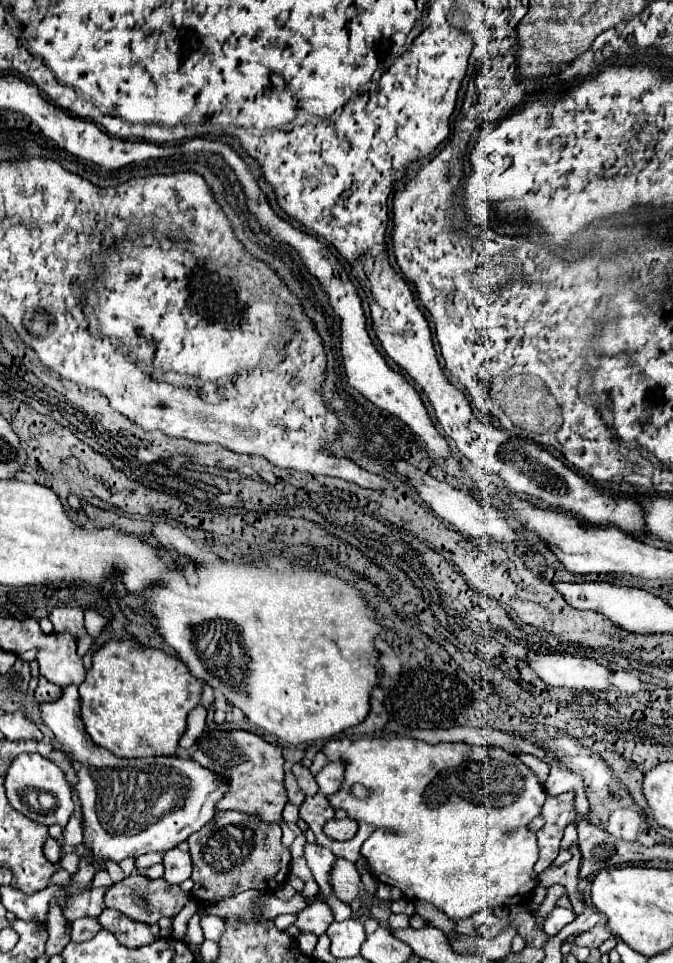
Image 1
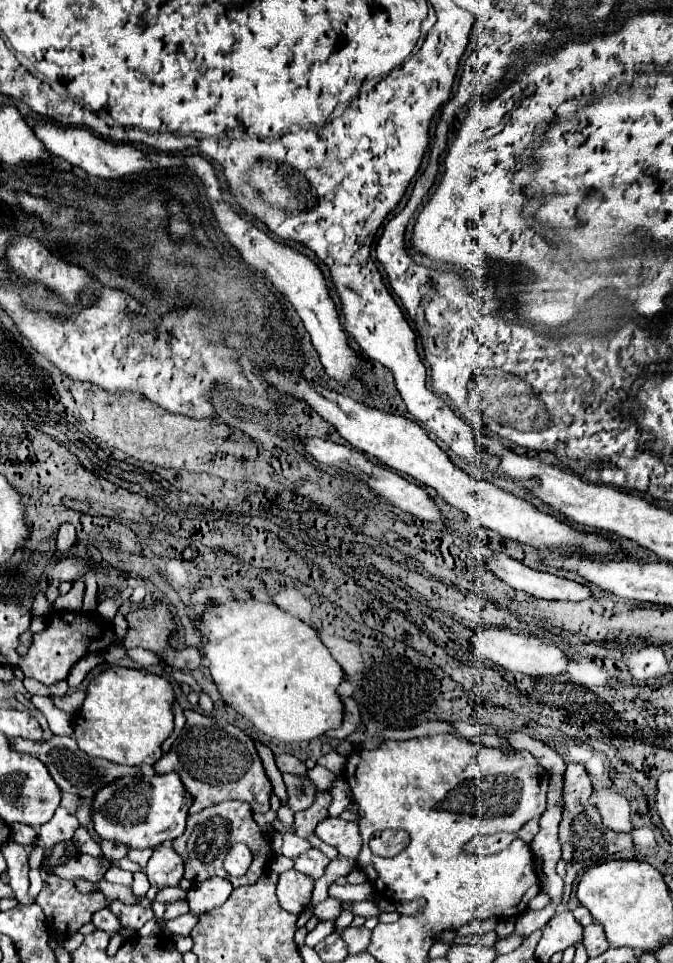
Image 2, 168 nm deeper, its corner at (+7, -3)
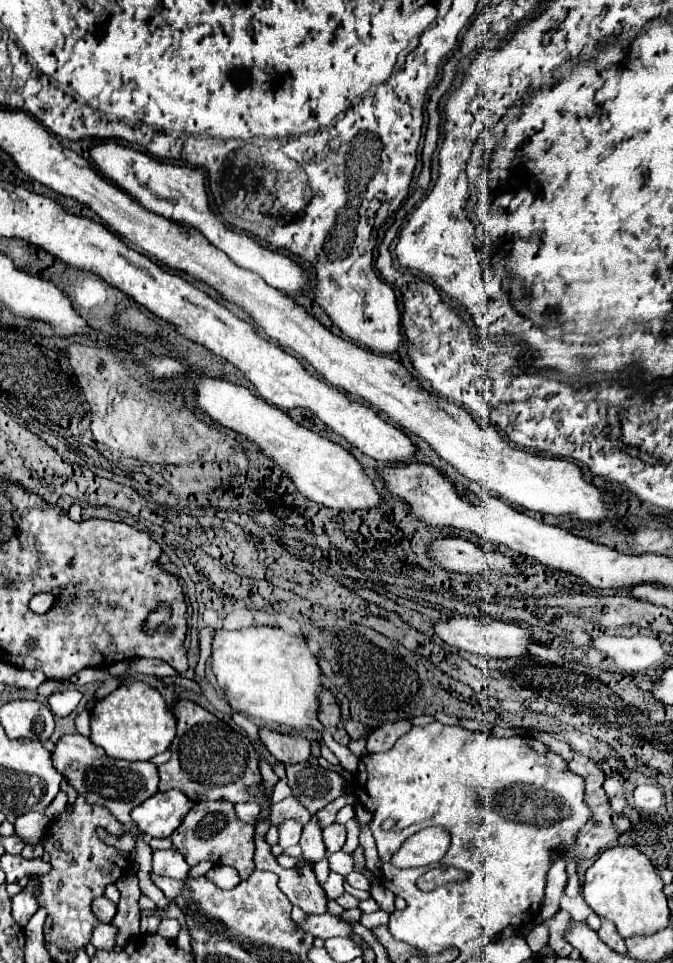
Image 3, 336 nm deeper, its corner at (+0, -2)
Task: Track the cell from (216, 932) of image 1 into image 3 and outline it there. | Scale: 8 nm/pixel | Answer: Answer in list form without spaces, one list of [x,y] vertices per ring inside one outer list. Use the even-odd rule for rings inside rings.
[[[162,919],[160,927],[158,927],[158,935],[162,935],[162,937],[174,939],[178,935],[178,931],[180,931],[180,923],[176,919]]]

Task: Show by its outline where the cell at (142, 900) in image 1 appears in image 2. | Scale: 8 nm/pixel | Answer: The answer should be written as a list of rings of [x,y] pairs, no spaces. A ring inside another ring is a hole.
[[[111,900],[109,902],[109,910],[121,920],[123,926],[127,928],[133,928],[133,930],[139,930],[147,920],[153,918],[153,910],[151,908],[145,908],[141,904],[123,904],[121,900]]]

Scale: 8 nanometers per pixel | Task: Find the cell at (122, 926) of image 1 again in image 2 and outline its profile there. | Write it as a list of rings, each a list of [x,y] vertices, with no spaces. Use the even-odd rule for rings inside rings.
[[[103,908],[103,910],[99,910],[97,914],[93,914],[93,924],[95,924],[97,930],[107,932],[109,936],[117,936],[119,930],[121,930],[119,918],[117,918],[109,908]]]

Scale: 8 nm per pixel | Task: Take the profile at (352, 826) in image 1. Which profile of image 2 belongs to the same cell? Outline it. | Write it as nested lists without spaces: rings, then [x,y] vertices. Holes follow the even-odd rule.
[[[327,818],[323,820],[317,830],[315,836],[319,840],[323,840],[325,844],[337,848],[343,856],[355,860],[359,850],[362,847],[362,839],[359,828],[355,822],[345,822],[341,818]]]

